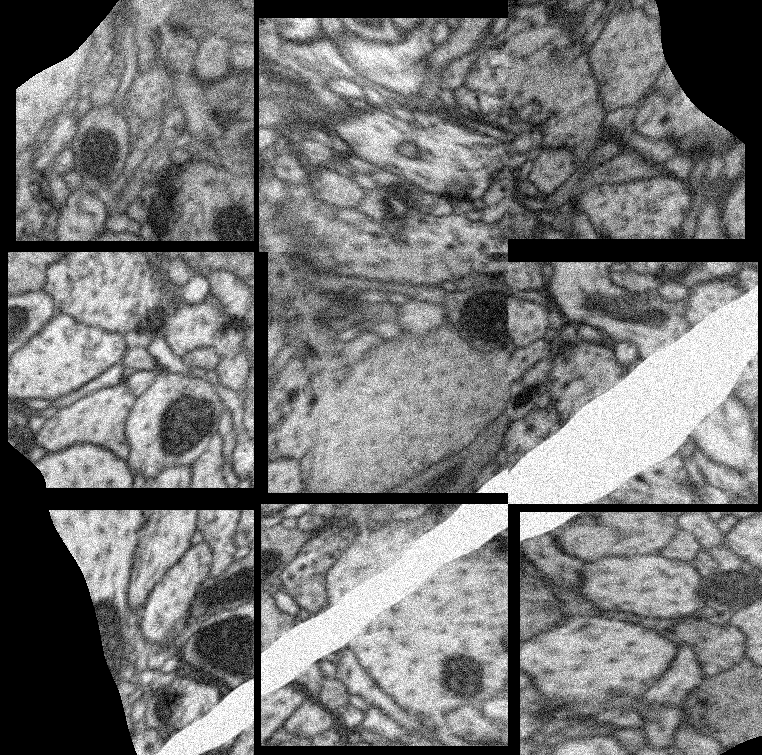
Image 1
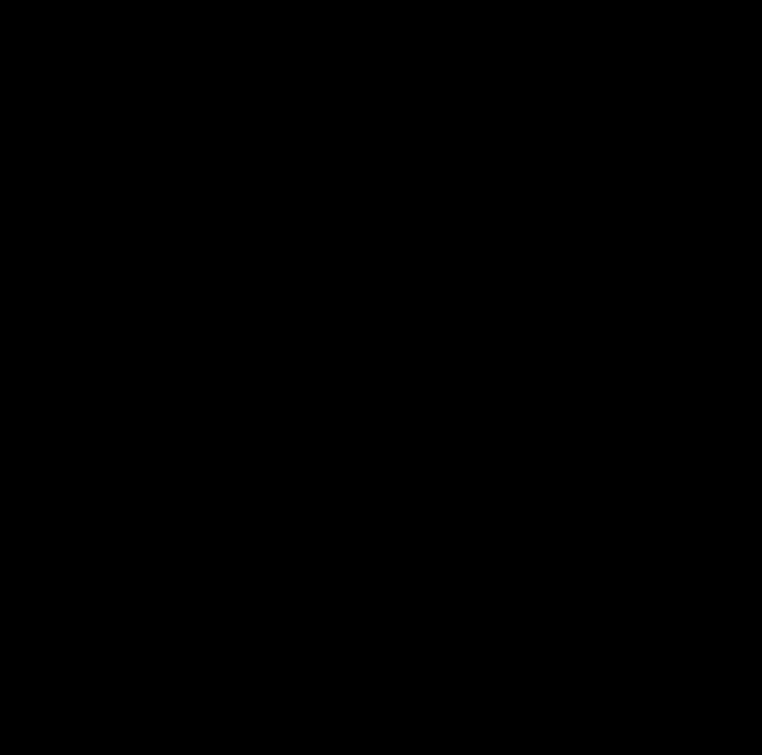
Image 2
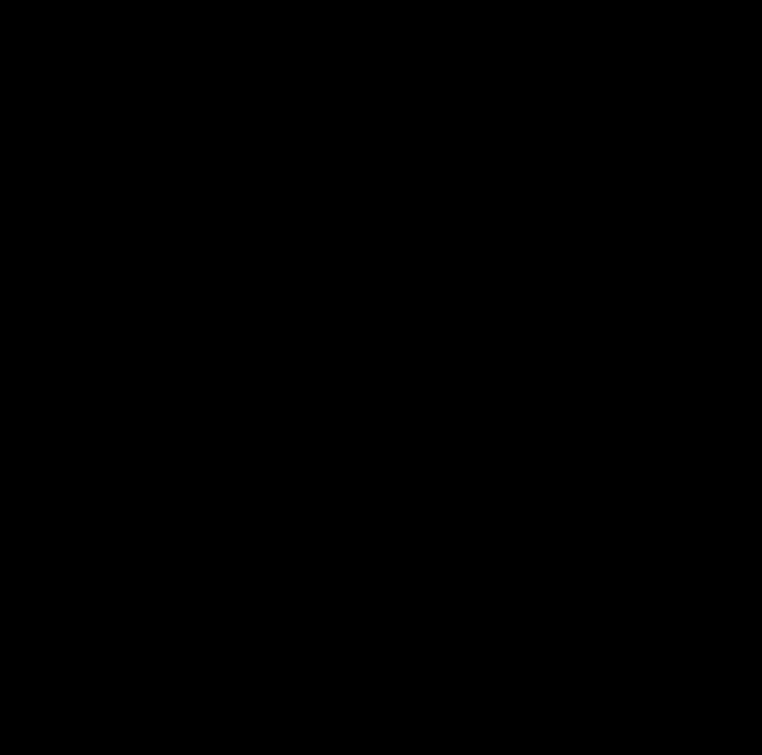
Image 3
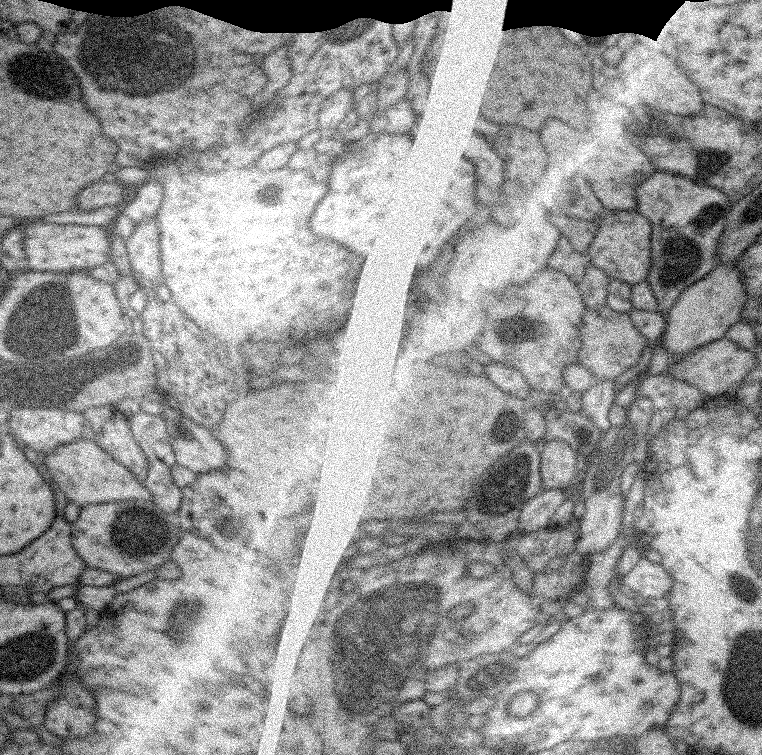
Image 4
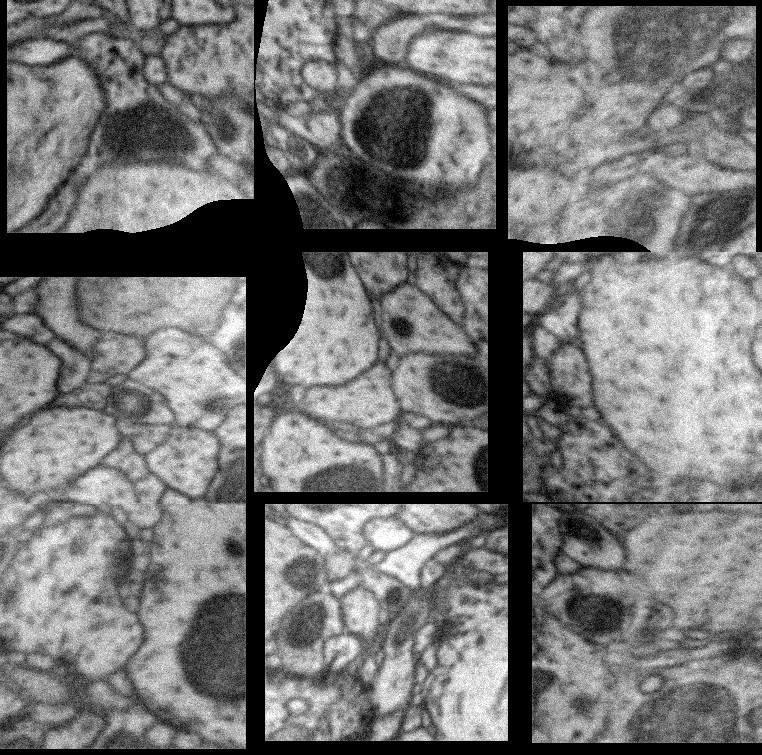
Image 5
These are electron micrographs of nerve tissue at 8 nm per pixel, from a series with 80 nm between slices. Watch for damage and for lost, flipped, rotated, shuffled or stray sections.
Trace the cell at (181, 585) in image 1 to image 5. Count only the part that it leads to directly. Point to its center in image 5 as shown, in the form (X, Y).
(378, 268)

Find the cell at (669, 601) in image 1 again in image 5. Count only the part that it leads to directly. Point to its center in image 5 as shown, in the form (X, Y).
(66, 440)

